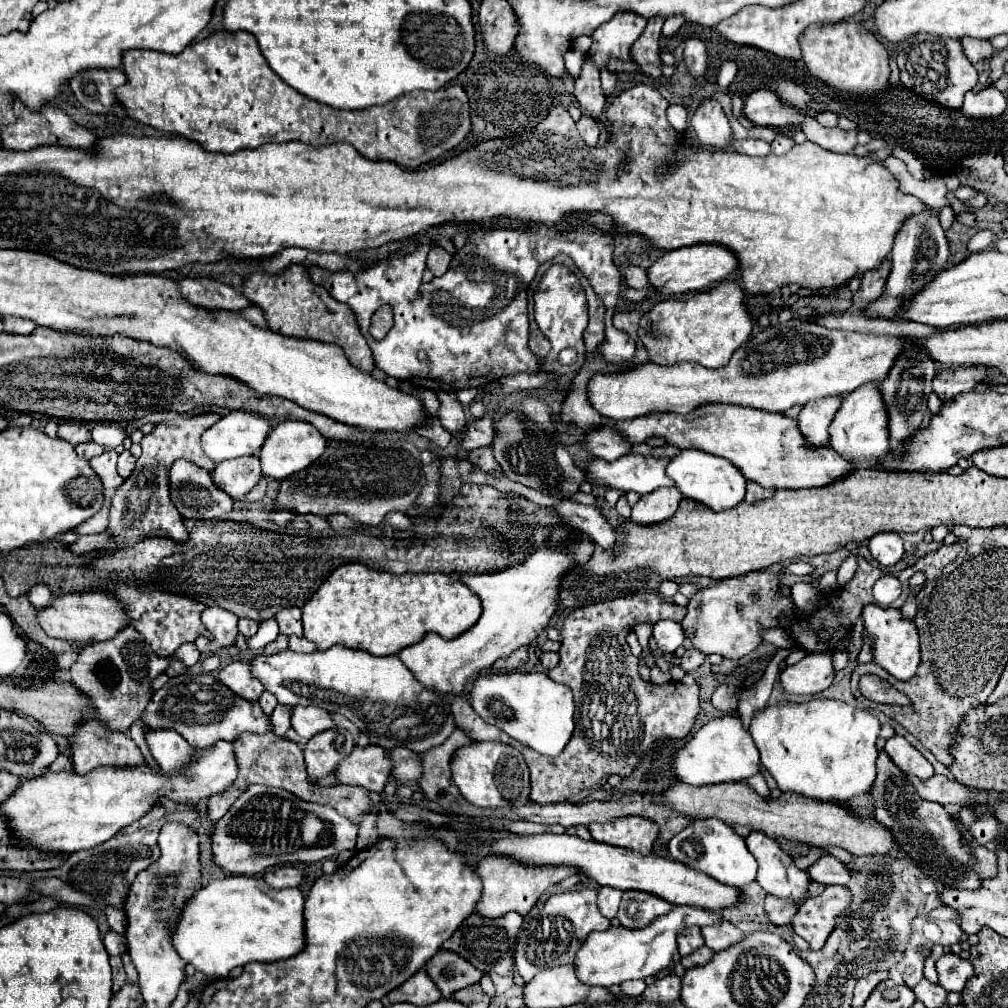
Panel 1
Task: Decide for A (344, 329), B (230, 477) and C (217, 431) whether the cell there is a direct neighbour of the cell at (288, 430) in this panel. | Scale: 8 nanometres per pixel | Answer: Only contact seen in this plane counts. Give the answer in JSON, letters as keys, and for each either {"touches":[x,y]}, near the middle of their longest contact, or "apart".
{"A":"apart","B":{"touches":[260,465]},"C":{"touches":[263,441]}}

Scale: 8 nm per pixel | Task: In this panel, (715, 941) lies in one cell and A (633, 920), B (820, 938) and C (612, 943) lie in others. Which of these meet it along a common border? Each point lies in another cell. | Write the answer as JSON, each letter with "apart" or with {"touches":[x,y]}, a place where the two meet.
{"A":"apart","B":"apart","C":{"touches":[712,925]}}

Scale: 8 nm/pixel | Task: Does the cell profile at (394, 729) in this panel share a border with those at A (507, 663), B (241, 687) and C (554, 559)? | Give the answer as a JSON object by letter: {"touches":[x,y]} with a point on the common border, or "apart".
{"A":"apart","B":{"touches":[254,676]},"C":{"touches":[417,680]}}

